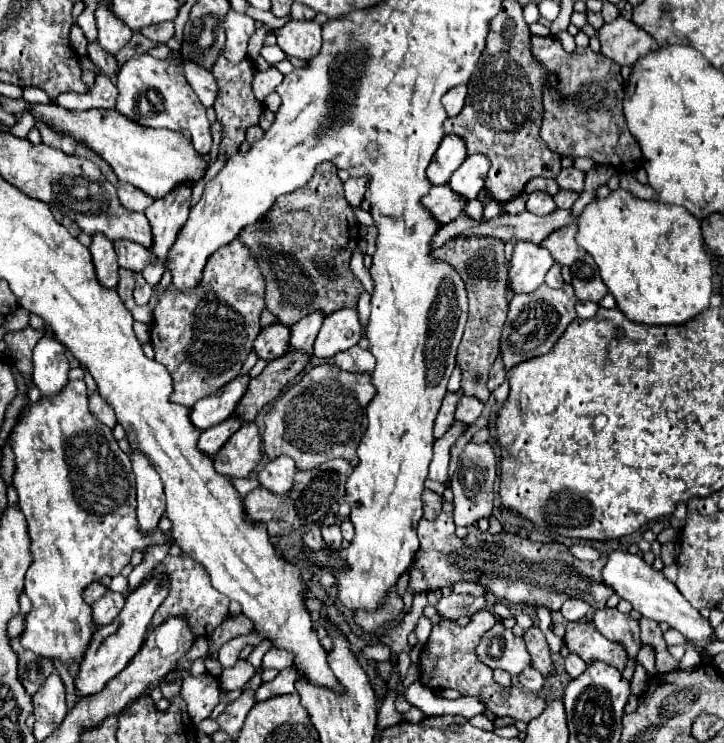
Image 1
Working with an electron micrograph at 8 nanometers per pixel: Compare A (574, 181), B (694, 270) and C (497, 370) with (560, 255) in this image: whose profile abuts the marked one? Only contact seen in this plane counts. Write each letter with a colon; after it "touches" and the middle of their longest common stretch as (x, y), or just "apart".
A: apart
B: touches (579, 243)
C: apart

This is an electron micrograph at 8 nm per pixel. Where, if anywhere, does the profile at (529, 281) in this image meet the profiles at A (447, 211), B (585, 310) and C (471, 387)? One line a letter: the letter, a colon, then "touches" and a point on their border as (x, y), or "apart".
A: apart
B: apart
C: touches (507, 272)

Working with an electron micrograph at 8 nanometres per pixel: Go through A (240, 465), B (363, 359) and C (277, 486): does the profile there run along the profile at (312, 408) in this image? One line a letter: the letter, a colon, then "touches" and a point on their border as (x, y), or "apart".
A: touches (262, 445)
B: touches (349, 371)
C: touches (287, 455)

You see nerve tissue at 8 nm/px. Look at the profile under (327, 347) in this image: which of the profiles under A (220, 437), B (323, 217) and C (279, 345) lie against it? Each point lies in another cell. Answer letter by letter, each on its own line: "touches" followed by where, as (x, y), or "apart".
A: apart
B: touches (340, 309)
C: apart

